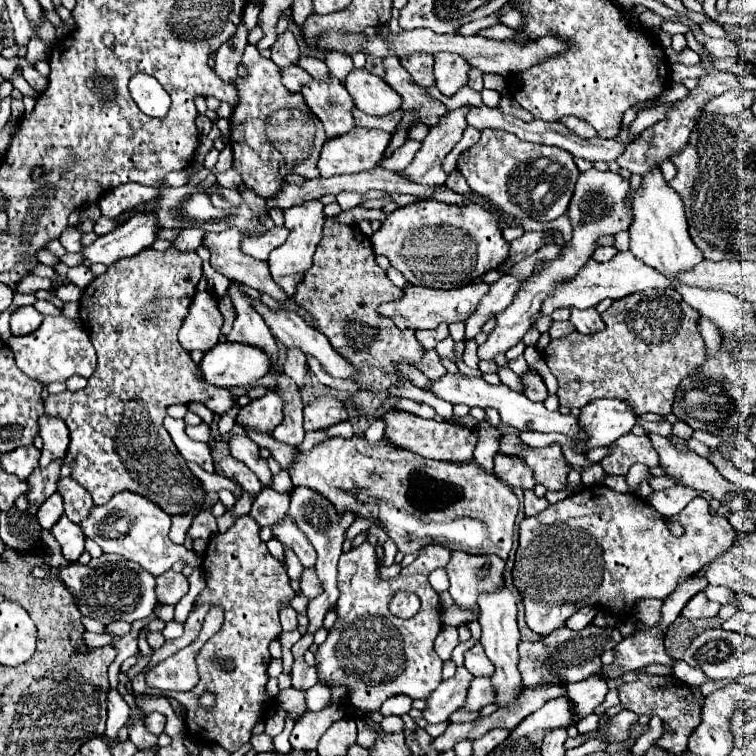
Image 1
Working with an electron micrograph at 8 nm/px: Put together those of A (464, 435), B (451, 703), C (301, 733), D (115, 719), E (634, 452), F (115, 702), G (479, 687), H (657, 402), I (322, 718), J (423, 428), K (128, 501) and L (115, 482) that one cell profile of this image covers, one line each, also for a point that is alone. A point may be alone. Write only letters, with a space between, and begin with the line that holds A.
A J
B
C I
D F
E
G
H
K
L

